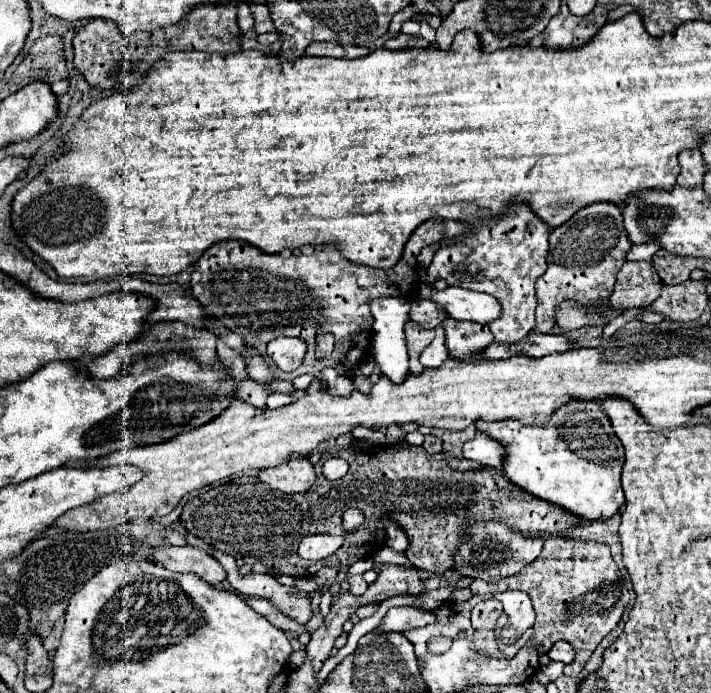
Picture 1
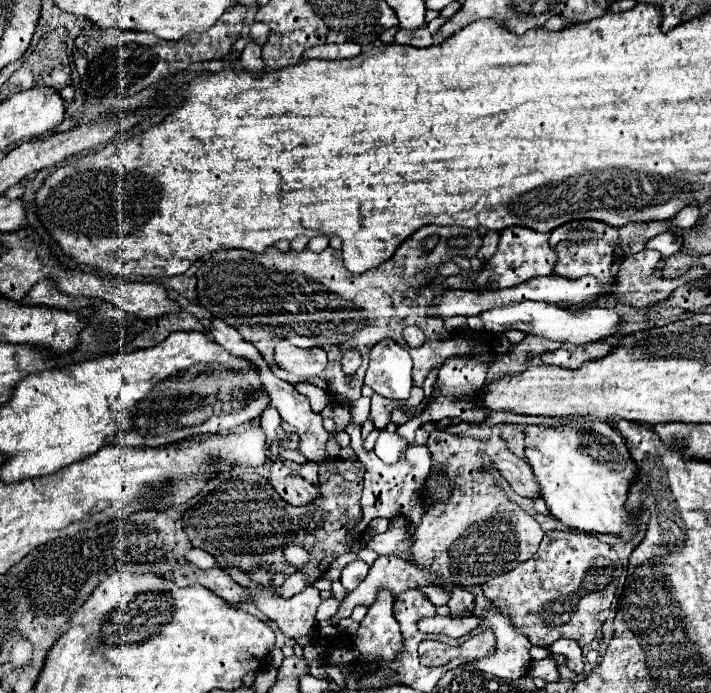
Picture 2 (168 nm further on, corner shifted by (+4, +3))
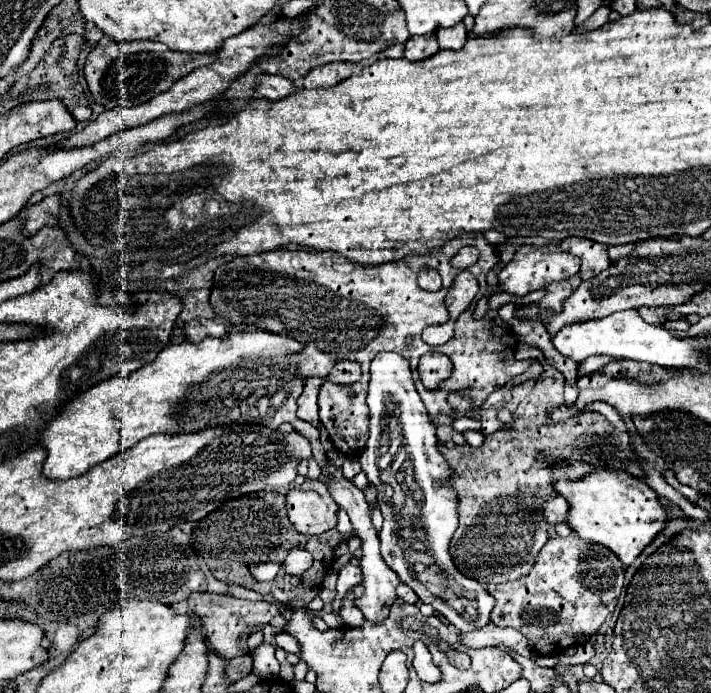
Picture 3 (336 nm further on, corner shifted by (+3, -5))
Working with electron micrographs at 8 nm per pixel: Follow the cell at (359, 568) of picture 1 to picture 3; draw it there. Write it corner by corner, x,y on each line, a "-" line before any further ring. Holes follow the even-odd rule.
380,352
372,360
368,408
370,408
370,438
360,456
360,464
368,480
378,490
378,508
382,510
382,516
384,516
384,526
378,534
382,542
384,562
400,576
404,584
408,584
416,592
420,602
430,604
436,612
448,618
448,622
456,626
458,630
468,632
468,630
486,626
490,620
494,598
486,592
482,584
462,576
450,558
450,552
448,552
450,538
454,530
458,528
456,492
450,486
446,486
450,478
450,468
444,456
436,448
436,442
438,442
436,428
430,424
430,416
422,404
422,398
418,396
414,388
410,364
400,354

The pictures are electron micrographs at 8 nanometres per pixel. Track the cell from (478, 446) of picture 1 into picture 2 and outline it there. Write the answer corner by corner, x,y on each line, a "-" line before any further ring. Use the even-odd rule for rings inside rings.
493,434
485,442
485,454
493,460
495,468
509,482
513,492
517,492
523,498
533,498
533,500
541,496
541,488
537,488
539,484
535,480
531,466
525,460
511,456
511,452
505,446
505,440
501,440
497,434

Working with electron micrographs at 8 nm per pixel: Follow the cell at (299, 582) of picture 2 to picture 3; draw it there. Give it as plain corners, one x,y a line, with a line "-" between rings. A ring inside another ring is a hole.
192,592
188,596
188,608
190,612
198,614
204,624
204,634
208,638
208,644
222,656
226,658
236,658
248,652
248,646
238,646
240,638
246,638
248,634
254,632
254,628
260,628
268,624
276,614
282,612
280,602
250,602
250,600
240,600
228,594
214,594
214,592

